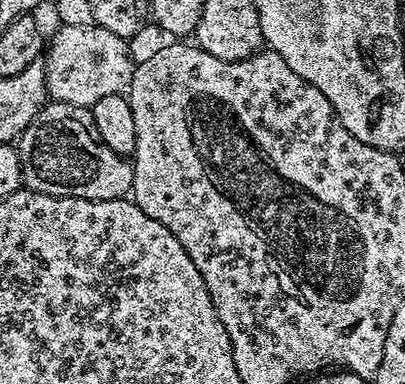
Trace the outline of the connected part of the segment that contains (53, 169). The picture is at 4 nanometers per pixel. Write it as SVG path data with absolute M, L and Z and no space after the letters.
M48 102L18 138L23 188L50 196L86 200L122 200L132 195L134 163L118 156L95 135L90 111L72 104Z

